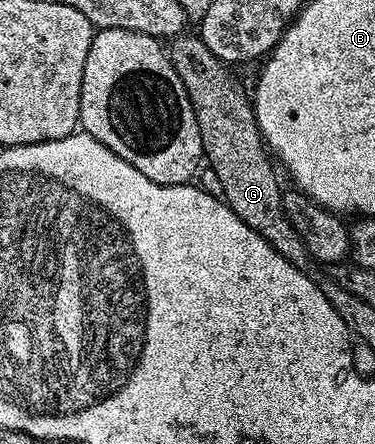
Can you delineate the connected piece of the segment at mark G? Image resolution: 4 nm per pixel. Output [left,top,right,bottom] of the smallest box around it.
[168,34,311,270]

